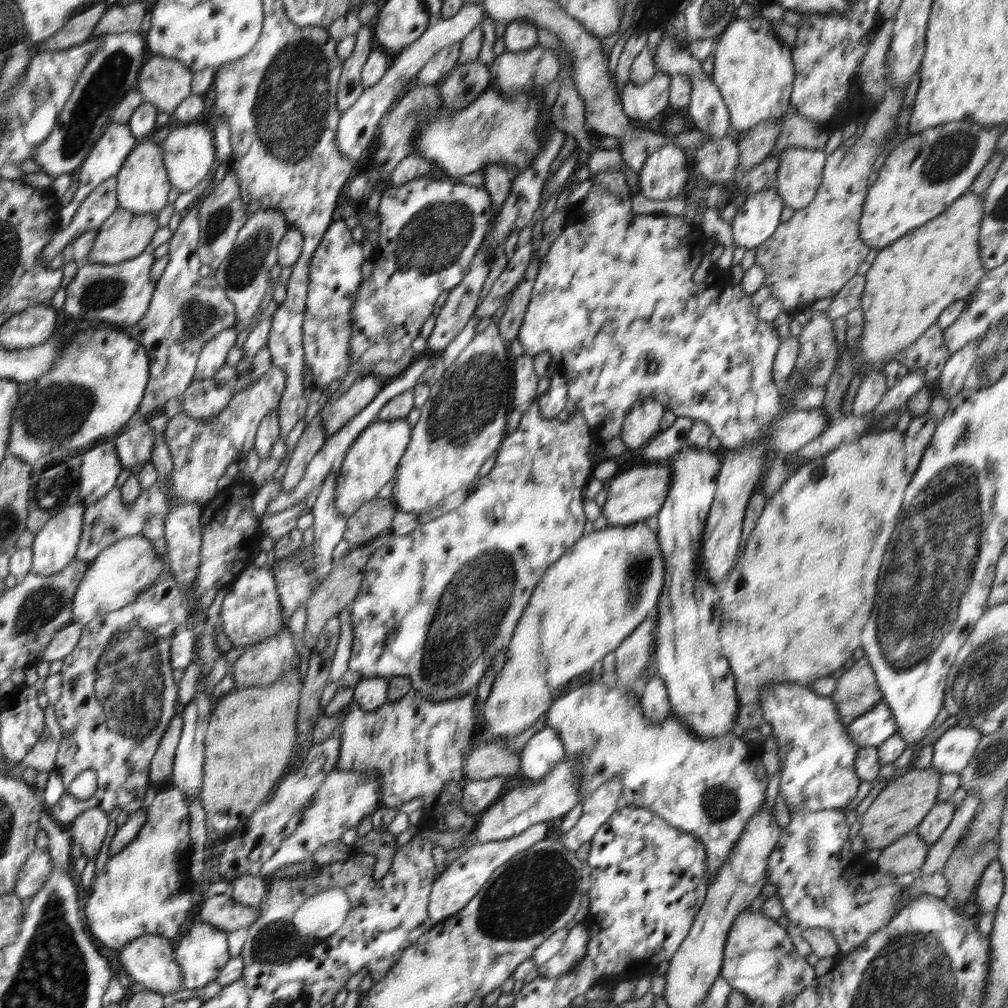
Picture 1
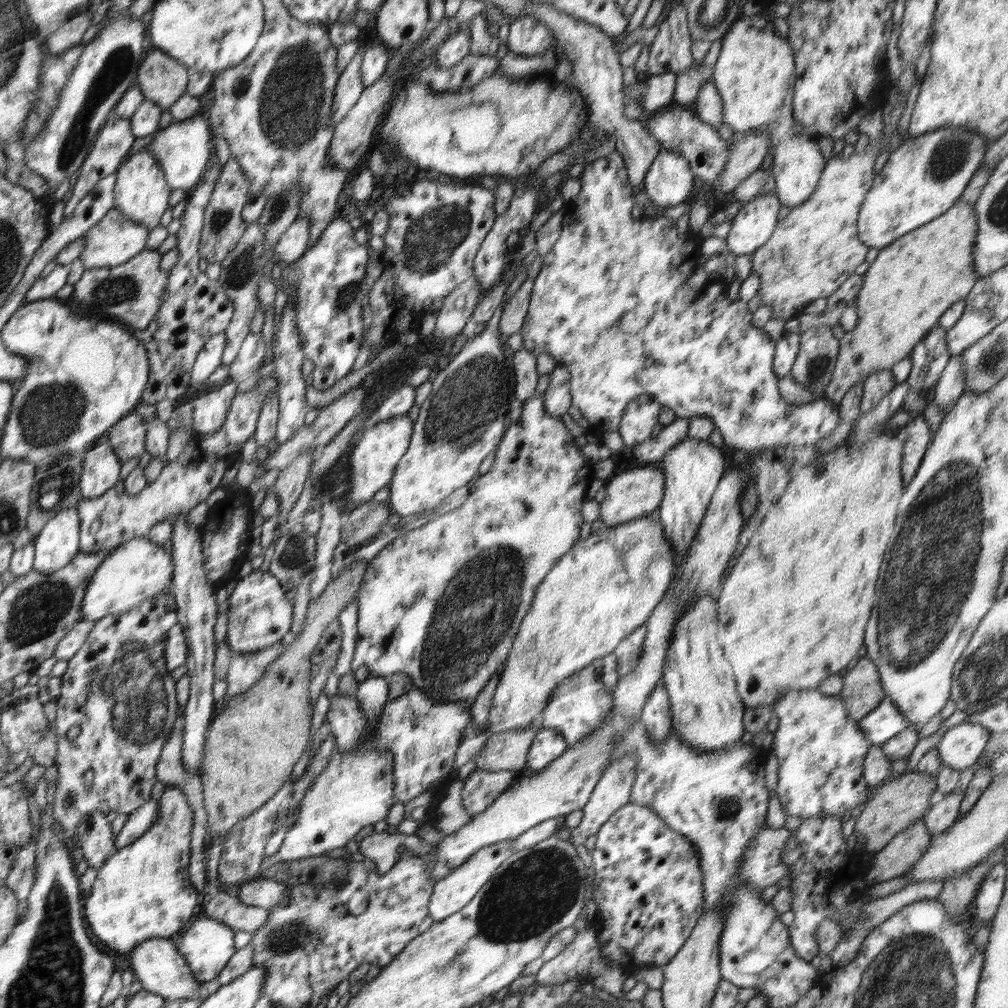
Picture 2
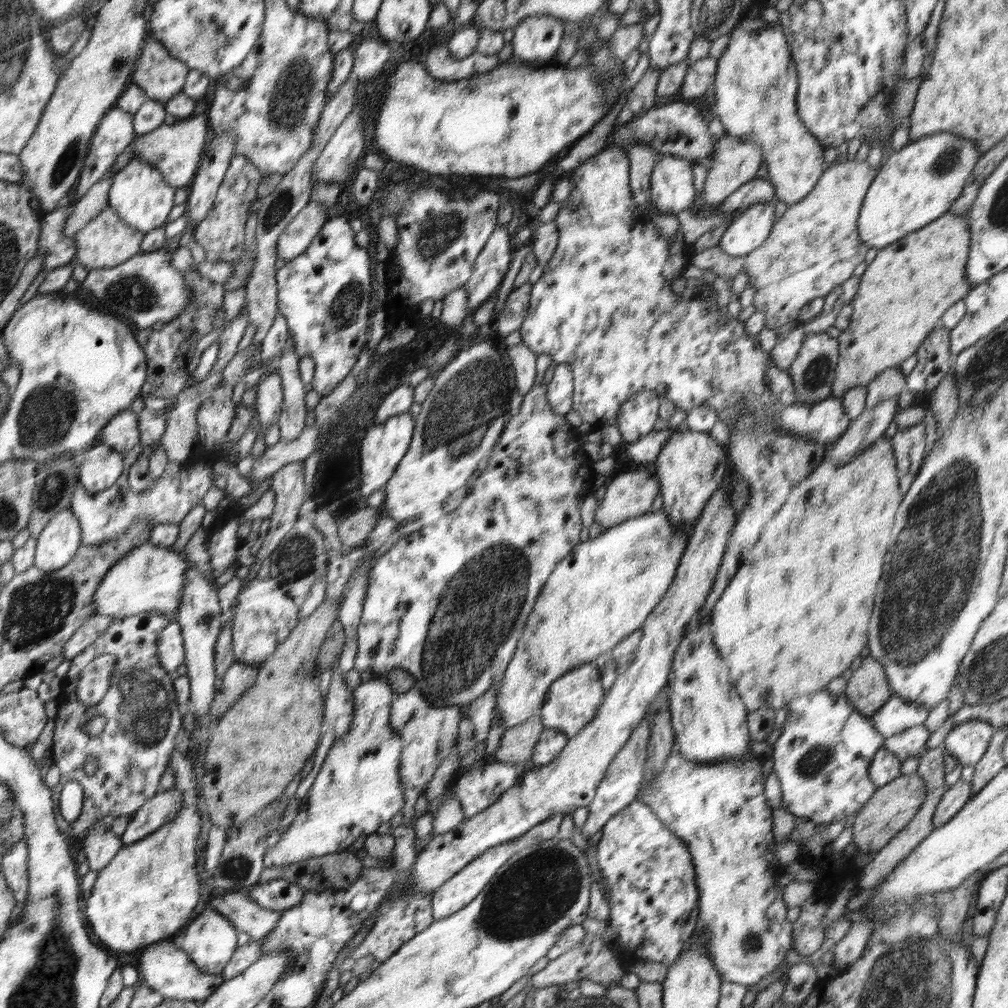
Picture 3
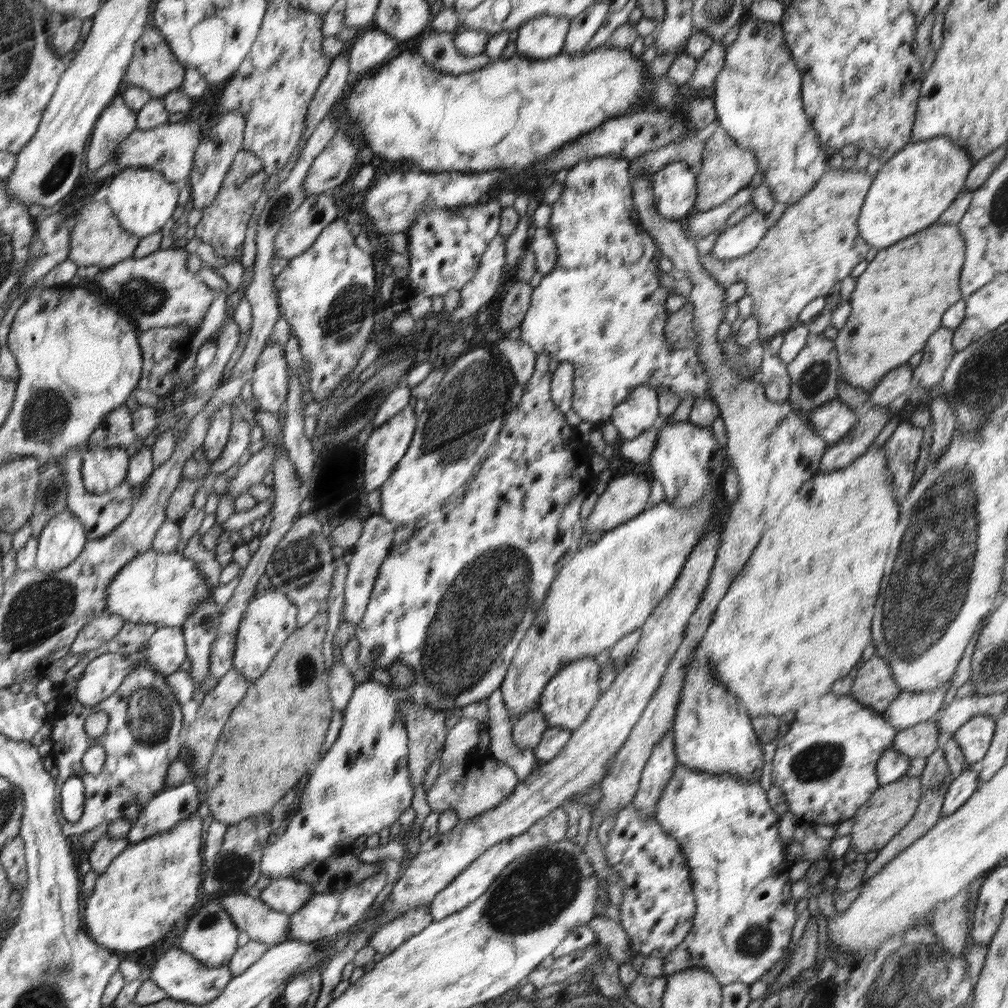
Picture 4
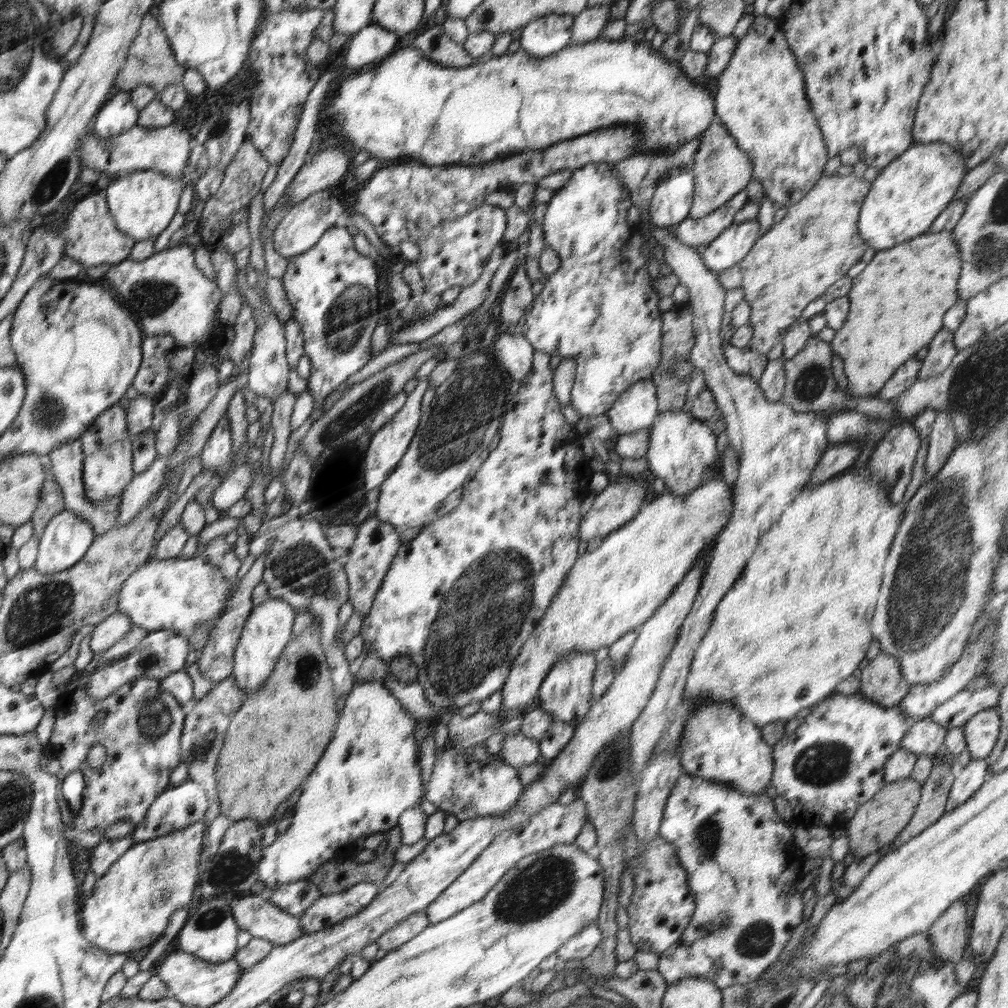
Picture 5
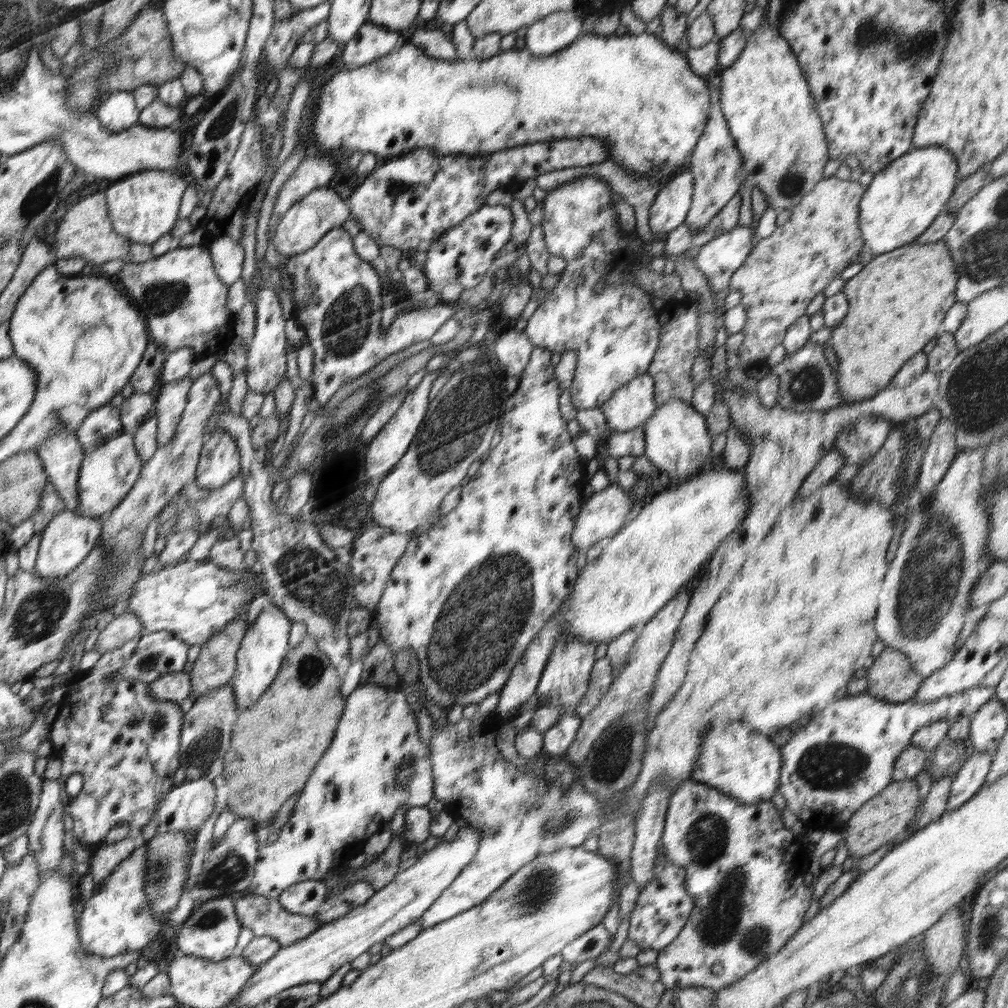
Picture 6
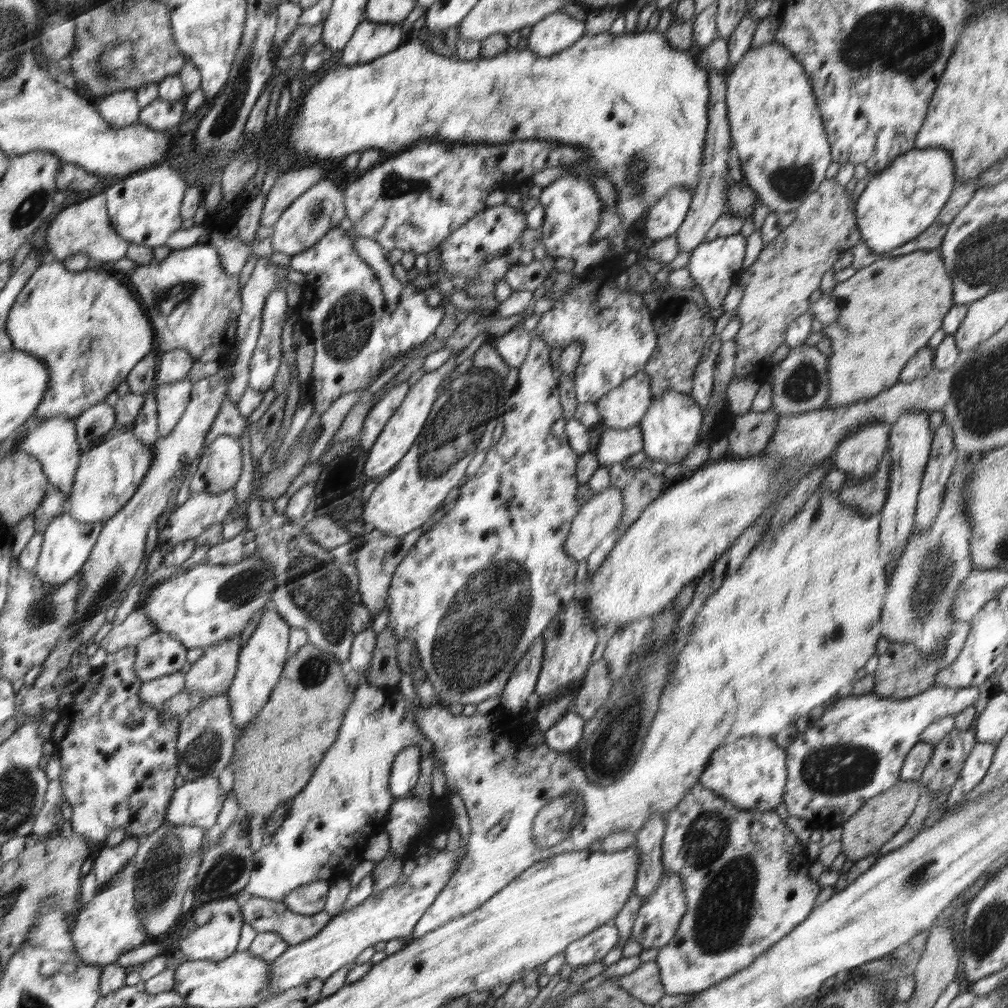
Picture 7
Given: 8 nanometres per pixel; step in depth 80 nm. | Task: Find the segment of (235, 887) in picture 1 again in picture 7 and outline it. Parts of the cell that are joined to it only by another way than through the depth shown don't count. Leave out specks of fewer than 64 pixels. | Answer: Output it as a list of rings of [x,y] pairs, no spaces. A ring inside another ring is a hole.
[[[317,880],[303,884],[284,896],[283,903],[288,910],[301,915],[313,915],[324,911],[330,882]]]

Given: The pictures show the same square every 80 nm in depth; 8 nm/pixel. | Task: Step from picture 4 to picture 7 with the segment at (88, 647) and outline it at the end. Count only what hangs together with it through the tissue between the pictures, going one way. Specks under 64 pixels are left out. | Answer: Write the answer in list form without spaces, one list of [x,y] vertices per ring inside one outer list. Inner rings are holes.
[[[140,608],[128,614],[126,620],[120,624],[112,625],[110,632],[99,639],[97,645],[106,652],[113,653],[128,645],[136,646],[143,638],[156,631],[157,627],[148,620],[146,611]]]

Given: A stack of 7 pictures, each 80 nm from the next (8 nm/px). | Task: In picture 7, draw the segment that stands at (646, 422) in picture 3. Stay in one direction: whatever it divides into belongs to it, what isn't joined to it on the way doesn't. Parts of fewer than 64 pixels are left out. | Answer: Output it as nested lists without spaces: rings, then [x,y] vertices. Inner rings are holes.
[[[640,371],[601,396],[595,405],[605,427],[622,430],[639,424],[652,399],[650,378]]]

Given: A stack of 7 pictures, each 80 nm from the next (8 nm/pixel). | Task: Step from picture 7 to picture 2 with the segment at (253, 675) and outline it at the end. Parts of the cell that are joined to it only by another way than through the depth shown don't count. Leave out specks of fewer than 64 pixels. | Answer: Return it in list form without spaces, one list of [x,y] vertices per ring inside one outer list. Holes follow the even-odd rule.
[[[253,570],[250,574],[234,582],[235,588],[229,596],[227,607],[227,641],[234,654],[257,653],[259,650],[271,647],[290,635],[292,624],[293,603],[289,594],[284,593],[280,581],[269,571]]]

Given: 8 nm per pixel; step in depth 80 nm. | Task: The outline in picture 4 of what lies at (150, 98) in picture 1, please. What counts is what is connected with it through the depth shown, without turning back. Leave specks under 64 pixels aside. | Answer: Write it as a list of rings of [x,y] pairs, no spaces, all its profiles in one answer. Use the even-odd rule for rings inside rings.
[[[149,24],[145,29],[147,31],[143,32],[143,36],[136,43],[134,58],[131,59],[130,66],[125,72],[124,82],[126,88],[144,87],[152,99],[162,100],[172,90],[182,86],[183,80],[186,78],[186,68],[176,59],[170,45],[163,37],[163,33],[160,33],[154,24]]]

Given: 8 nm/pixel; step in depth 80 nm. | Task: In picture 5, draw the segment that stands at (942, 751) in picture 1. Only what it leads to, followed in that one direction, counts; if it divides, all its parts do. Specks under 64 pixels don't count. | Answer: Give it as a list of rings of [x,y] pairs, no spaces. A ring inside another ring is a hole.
[[[993,706],[978,712],[963,726],[965,745],[971,759],[985,759],[990,754],[998,740],[1000,721],[998,708]]]

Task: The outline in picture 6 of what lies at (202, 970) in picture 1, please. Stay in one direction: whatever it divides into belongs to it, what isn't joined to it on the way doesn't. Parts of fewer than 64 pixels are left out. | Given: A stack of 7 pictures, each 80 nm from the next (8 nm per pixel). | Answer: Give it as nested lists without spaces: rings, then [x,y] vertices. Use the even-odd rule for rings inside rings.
[[[230,897],[207,900],[197,906],[186,922],[181,924],[180,934],[176,939],[179,954],[220,962],[232,954],[240,930],[242,930],[242,922],[234,914],[234,902]]]

